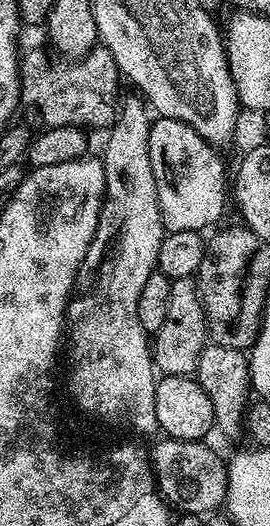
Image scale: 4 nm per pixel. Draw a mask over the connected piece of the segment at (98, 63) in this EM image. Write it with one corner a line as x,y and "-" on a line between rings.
28,31
19,38
18,45
22,50
20,53
20,105
36,109
36,113
45,122
47,128
54,129
56,127
66,127
67,125
79,125
85,131
91,129
107,130
116,122
116,114
118,112
118,102
121,100
120,84
122,78
120,69
114,63
114,55
110,55
110,51
103,47
97,47
92,52
73,60
71,63
64,63
61,69
55,69
48,62
48,57
44,54
46,50
46,41
43,36
40,37
36,31

